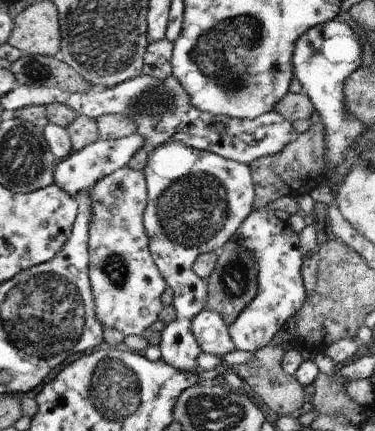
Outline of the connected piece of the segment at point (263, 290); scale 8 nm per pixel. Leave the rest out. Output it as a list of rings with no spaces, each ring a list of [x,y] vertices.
[[[253,210],[248,219],[237,229],[235,237],[258,265],[257,283],[259,291],[255,299],[236,321],[228,326],[236,349],[251,353],[271,344],[275,334],[282,330],[289,317],[295,316],[305,302],[305,286],[301,277],[303,253],[299,246],[299,234],[288,222],[279,219],[274,212]]]

